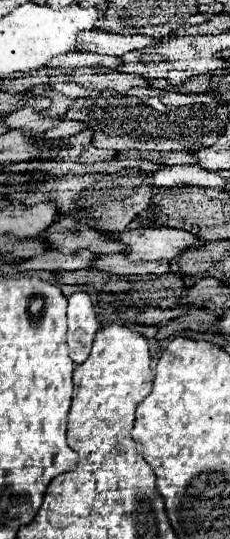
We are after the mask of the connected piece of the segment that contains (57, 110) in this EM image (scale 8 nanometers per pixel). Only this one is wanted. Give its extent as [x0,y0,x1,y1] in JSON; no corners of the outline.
[44,90,74,116]

